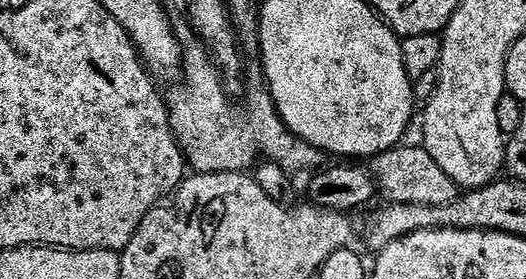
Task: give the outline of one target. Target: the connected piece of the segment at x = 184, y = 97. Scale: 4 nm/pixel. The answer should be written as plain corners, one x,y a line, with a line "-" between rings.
204,58
193,59
189,64
184,64
183,67
183,79
185,75
185,84
174,93
173,96
168,96
167,99
167,108
169,111
169,125
172,128
173,134
176,136
177,144
181,147
181,154
185,157
185,162
194,172
197,173
208,173
211,171
239,171
242,173
248,172
250,168
262,159
275,165
279,165
286,173
294,173
293,171
309,171
308,173
316,172
318,169
324,168
327,163
327,156
325,152
321,151
317,147
313,147
310,143
305,143
301,139
298,139
297,136
292,135
289,132
289,127
286,126
281,120
281,115
277,112
277,107
273,104
273,99
269,96
268,90
264,86
257,87
249,95
249,100
245,103
245,111
236,111
235,108
229,104
229,99
225,96
225,87
221,84
222,76
218,74
216,70

